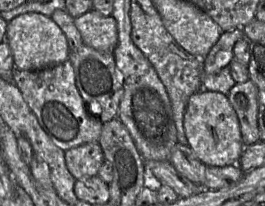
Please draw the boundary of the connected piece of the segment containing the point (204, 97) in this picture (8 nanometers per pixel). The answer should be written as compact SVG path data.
M205 89L192 94L184 112L184 129L188 145L206 166L226 166L238 163L244 149L240 123L225 94Z

